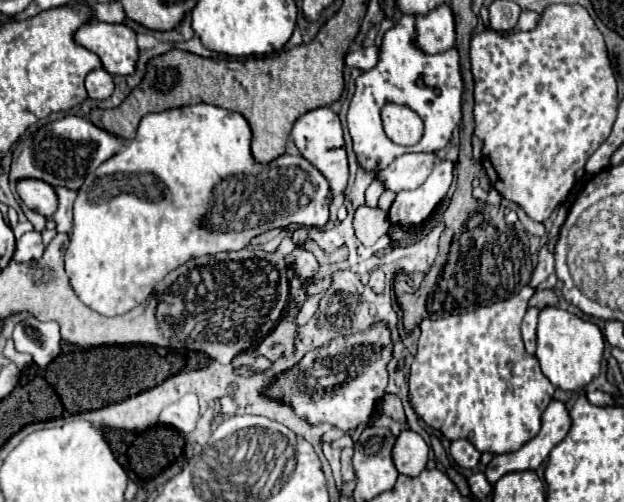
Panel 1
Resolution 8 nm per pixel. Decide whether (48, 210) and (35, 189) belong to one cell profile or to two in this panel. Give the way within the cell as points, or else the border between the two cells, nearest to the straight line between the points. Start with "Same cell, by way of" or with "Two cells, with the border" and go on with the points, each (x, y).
Same cell, by way of (40, 199)

